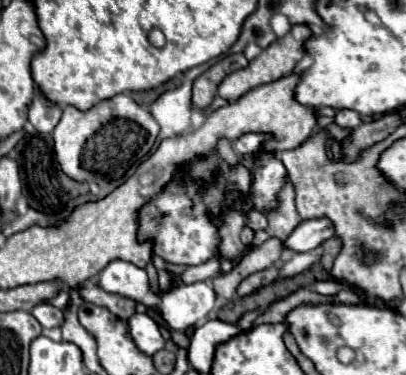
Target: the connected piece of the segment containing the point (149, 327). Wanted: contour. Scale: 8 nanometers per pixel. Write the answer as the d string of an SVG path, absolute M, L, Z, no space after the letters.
M135 313L131 319L127 319L127 327L135 347L139 347L139 351L143 351L145 355L153 355L165 347L159 325L147 313Z

